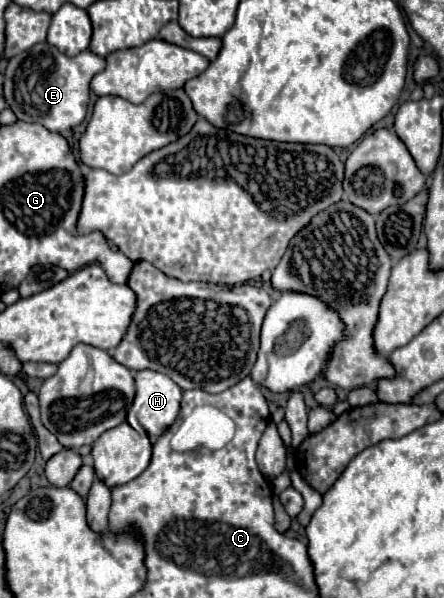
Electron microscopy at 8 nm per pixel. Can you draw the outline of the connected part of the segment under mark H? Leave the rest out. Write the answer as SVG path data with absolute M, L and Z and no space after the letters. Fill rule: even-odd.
M143 369L135 373L137 395L133 411L149 437L159 437L179 415L183 389L165 373Z

